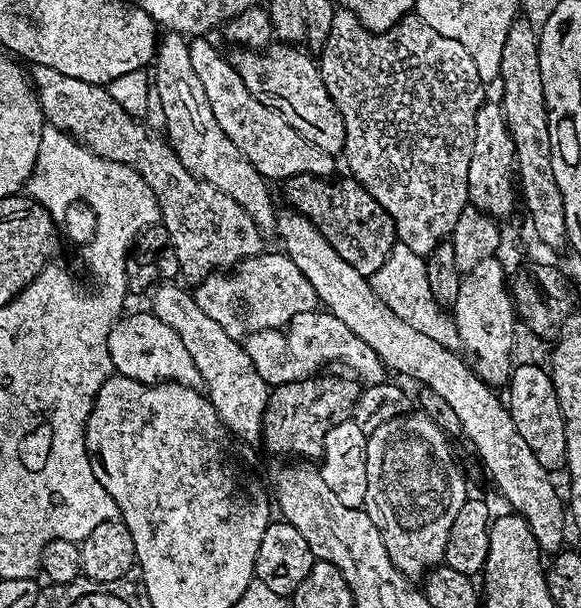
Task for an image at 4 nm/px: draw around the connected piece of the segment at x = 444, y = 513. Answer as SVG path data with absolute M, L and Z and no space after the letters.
M403 414L376 426L366 438L366 477L368 490L364 511L372 522L376 522L376 530L380 530L380 538L384 538L384 550L388 550L388 558L398 567L399 572L407 578L421 577L431 568L443 563L445 547L448 545L449 531L456 514L468 499L466 480L454 462L450 453L451 441L425 414L410 416Z

